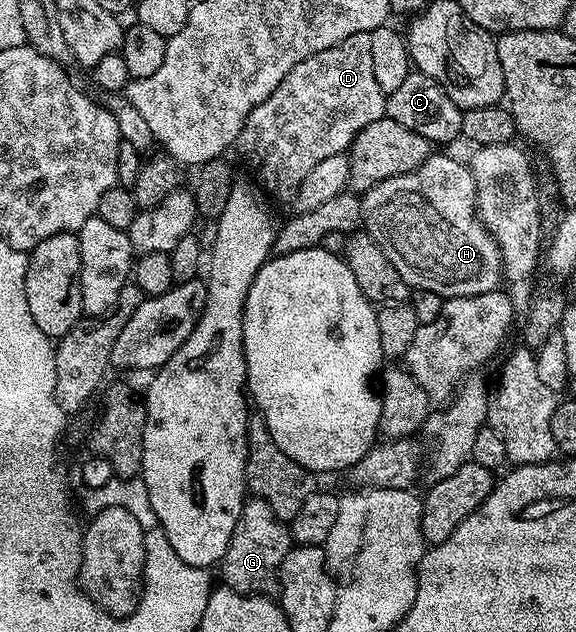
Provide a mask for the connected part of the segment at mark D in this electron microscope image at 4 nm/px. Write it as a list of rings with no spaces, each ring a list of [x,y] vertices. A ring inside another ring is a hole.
[[[355,32],[335,47],[316,52],[302,63],[296,64],[264,103],[256,105],[249,112],[243,131],[237,137],[236,150],[263,191],[265,189],[273,196],[286,200],[285,202],[291,201],[301,189],[303,179],[316,164],[335,154],[345,153],[363,127],[386,116],[386,96],[375,80],[371,37],[367,32]]]

